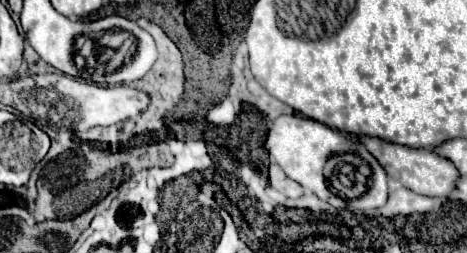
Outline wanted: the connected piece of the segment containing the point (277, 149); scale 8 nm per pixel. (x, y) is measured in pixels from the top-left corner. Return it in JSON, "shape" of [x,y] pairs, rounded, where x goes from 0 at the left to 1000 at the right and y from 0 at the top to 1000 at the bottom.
{"shape":[[[606,451],[597,458],[585,498],[576,506],[572,530],[572,561],[567,561],[567,589],[576,601],[580,632],[593,640],[606,680],[640,719],[649,743],[666,751],[670,767],[679,767],[687,791],[700,798],[700,711],[692,696],[692,664],[700,648],[700,632],[713,609],[734,609],[734,601],[764,601],[769,593],[769,553],[713,514],[679,474],[666,466],[649,466],[640,451]]]}

